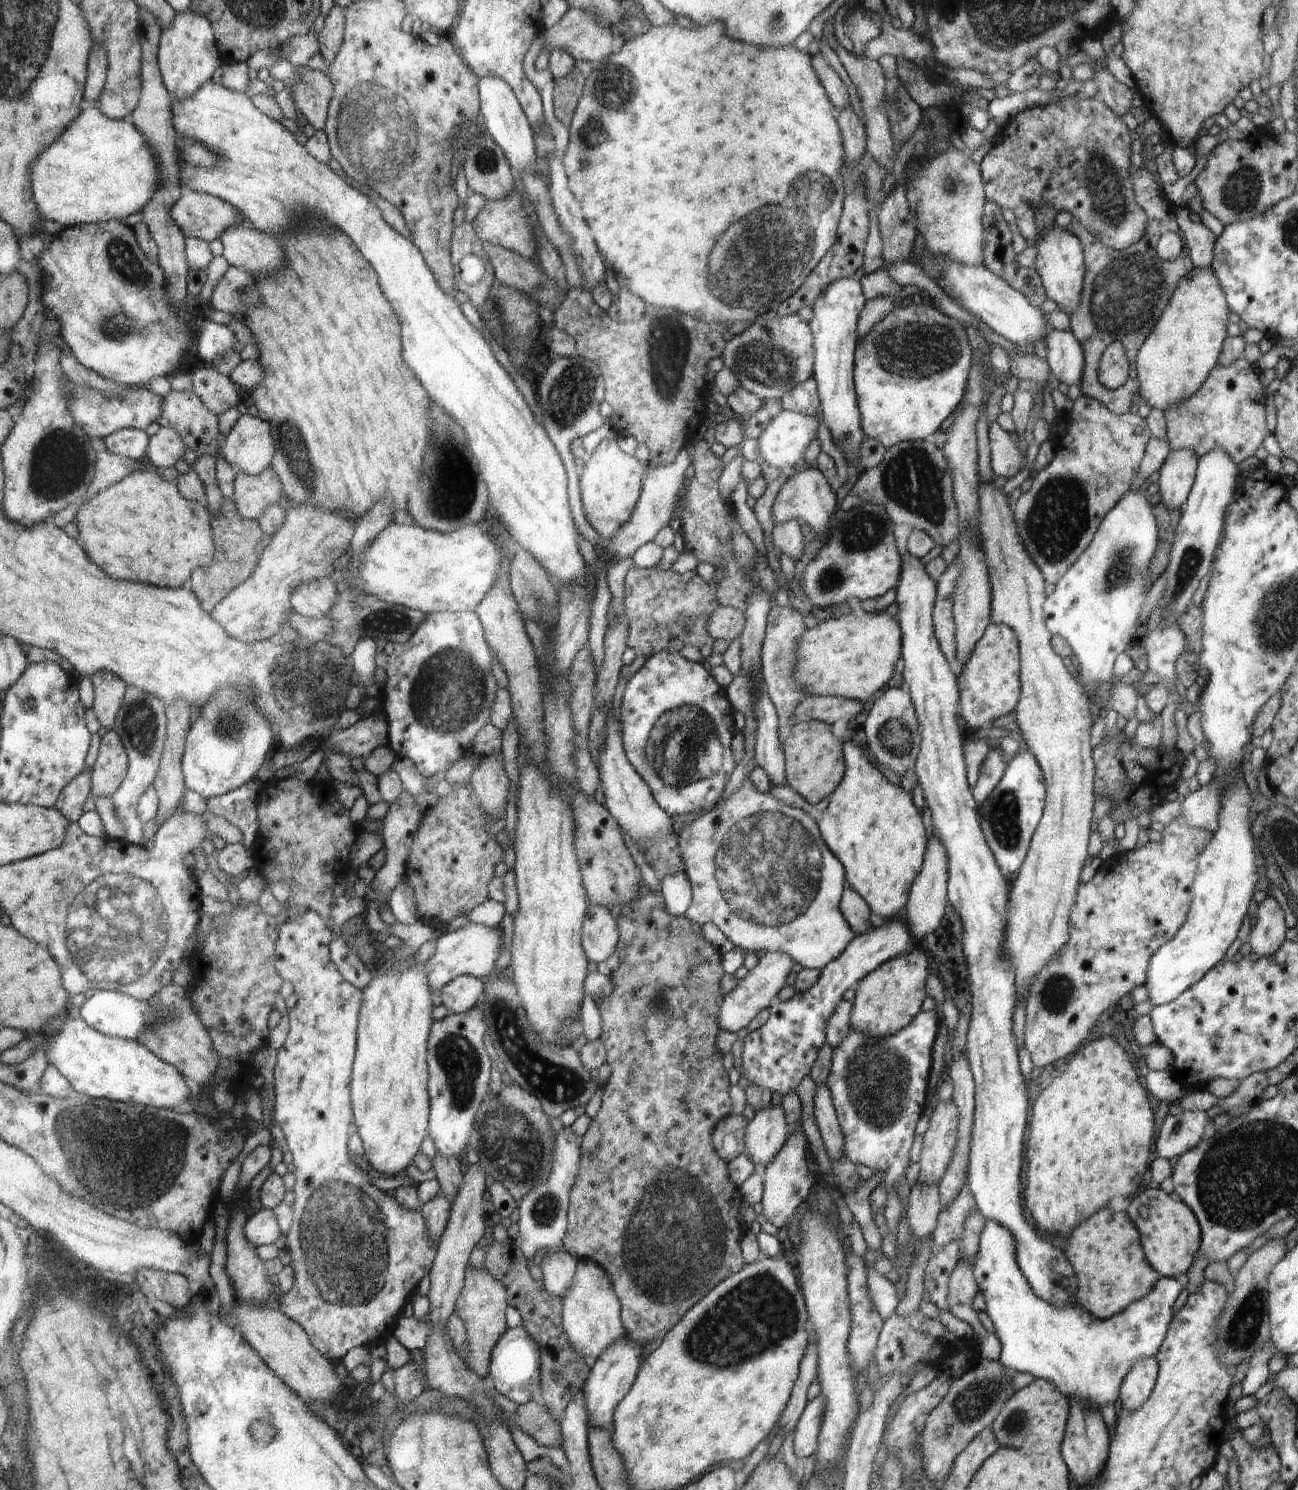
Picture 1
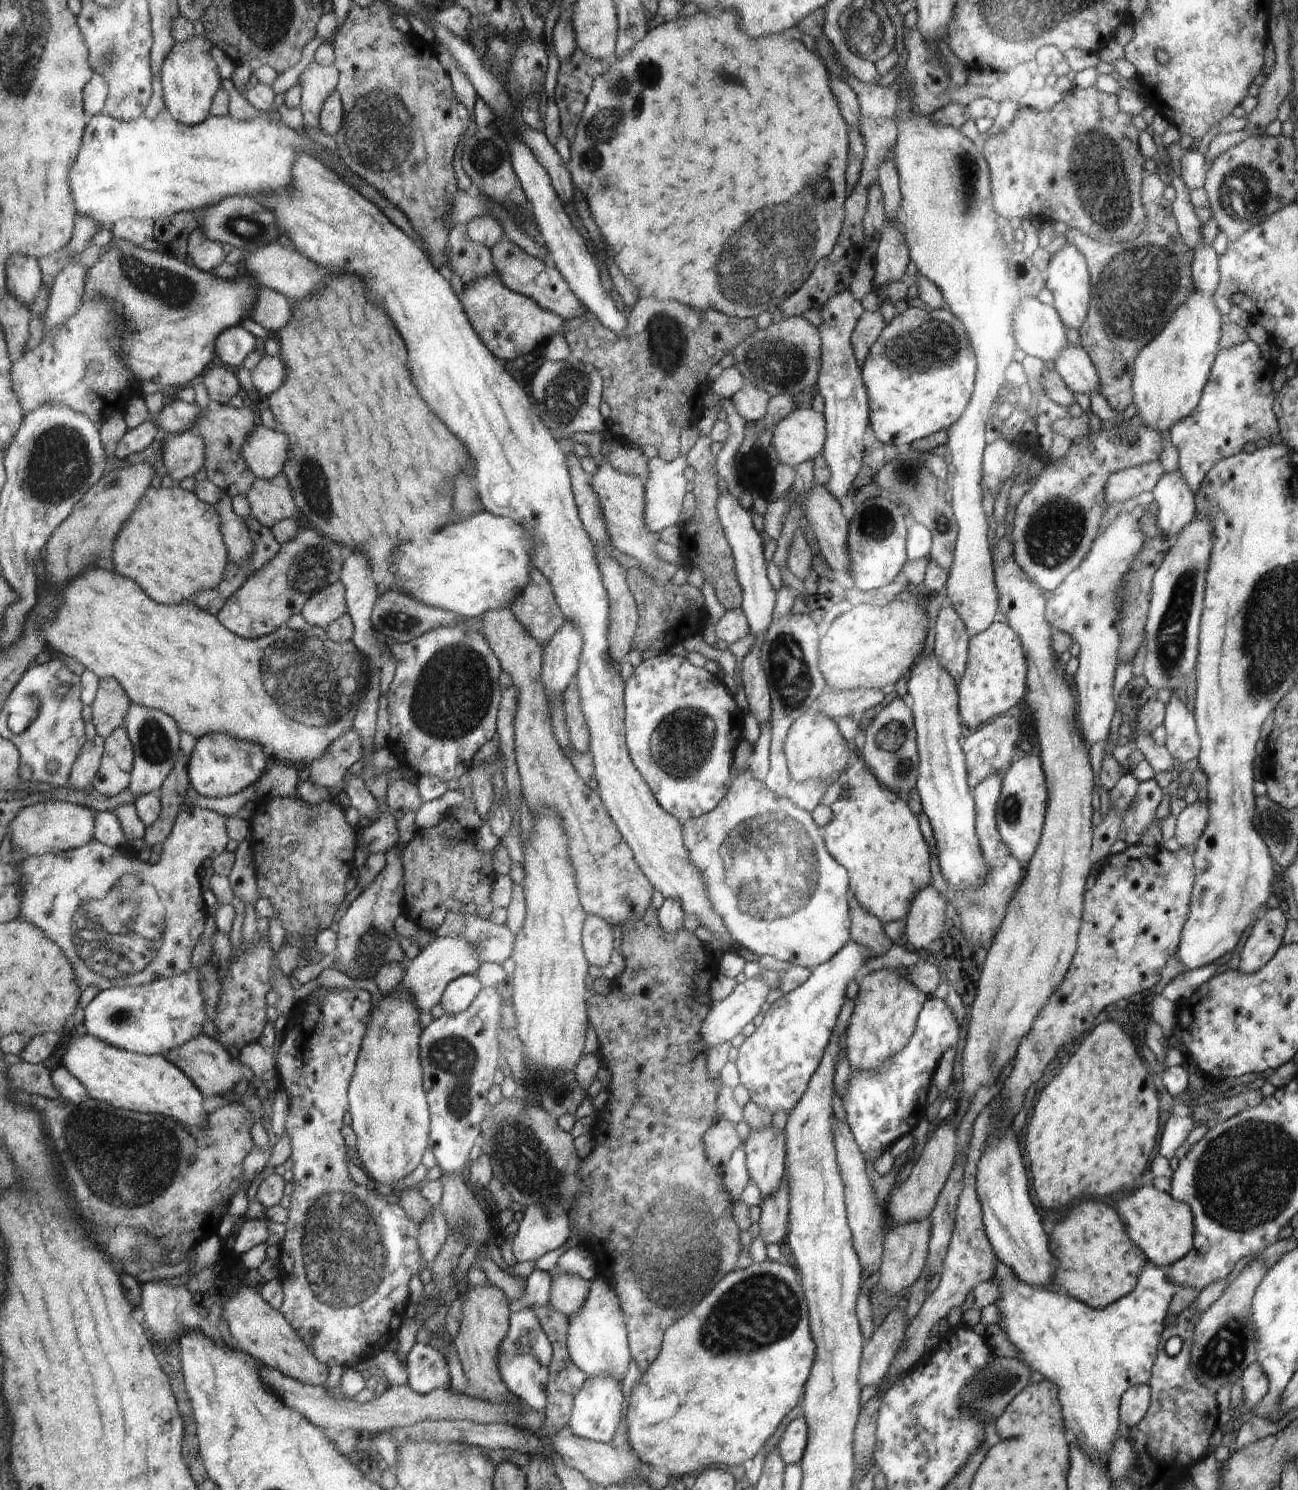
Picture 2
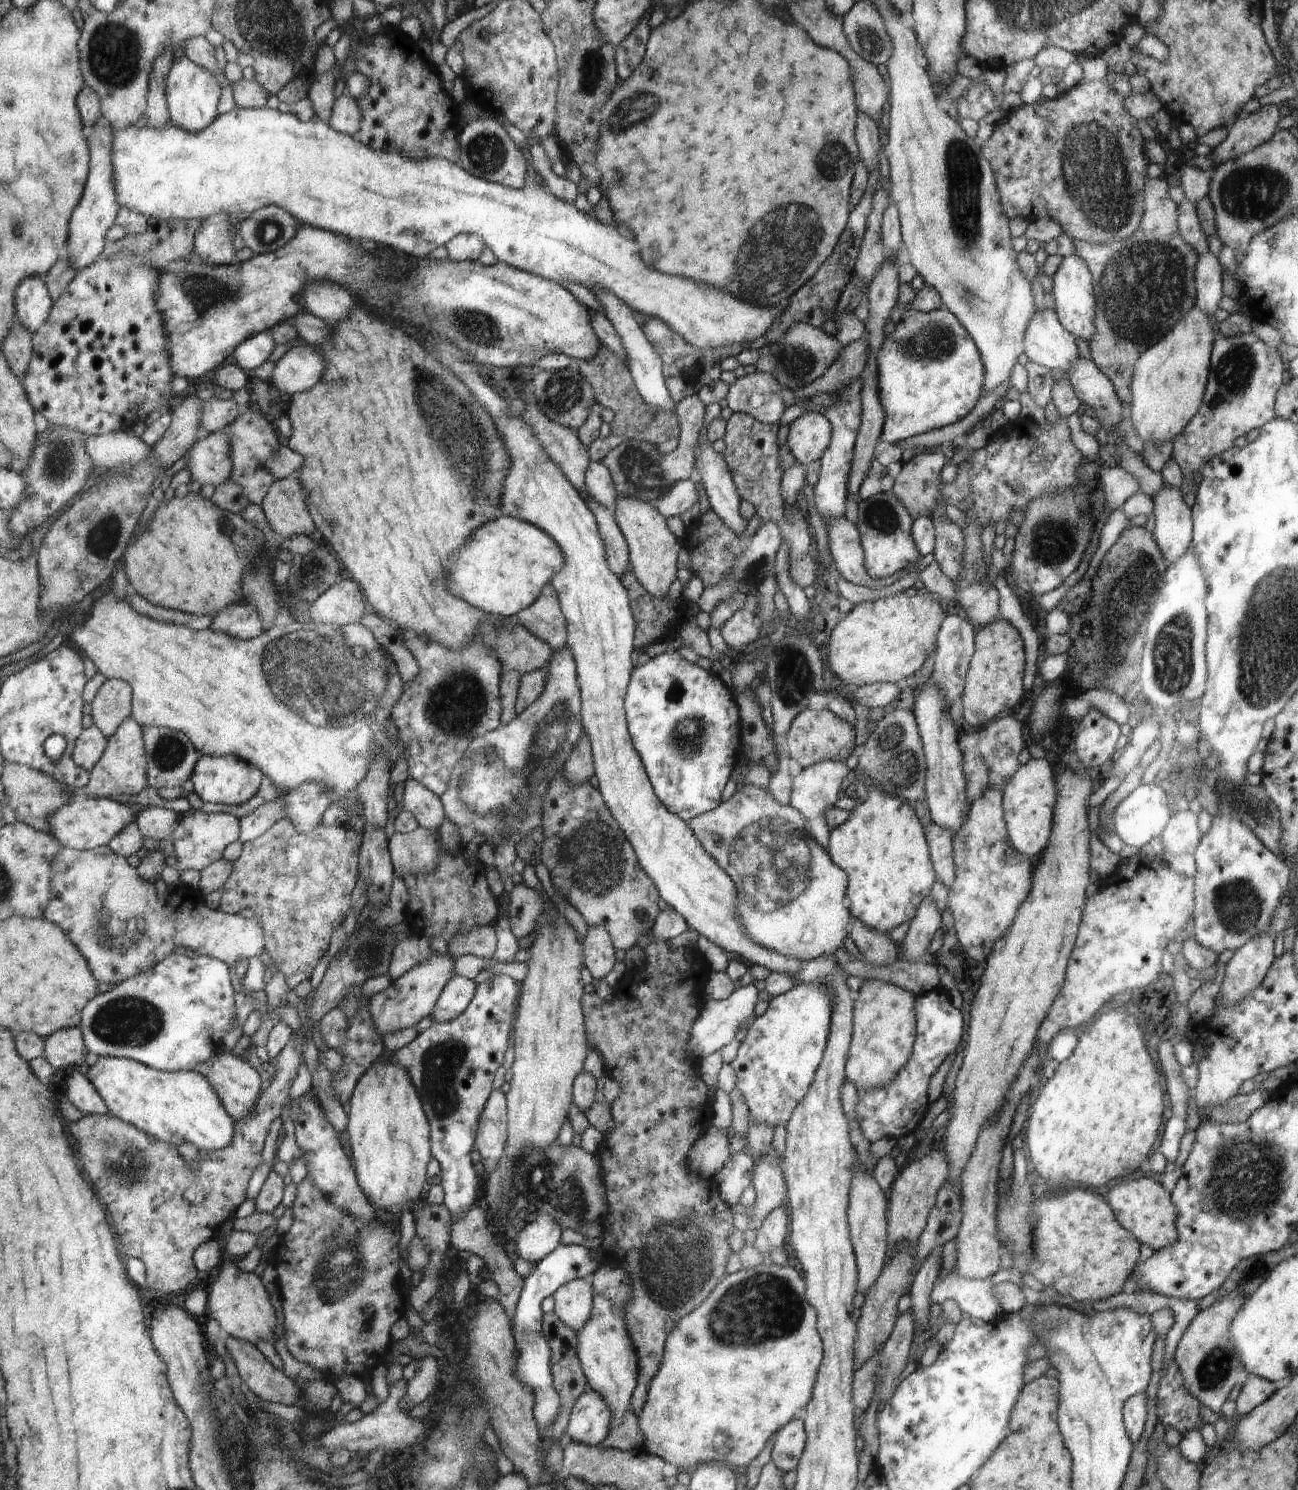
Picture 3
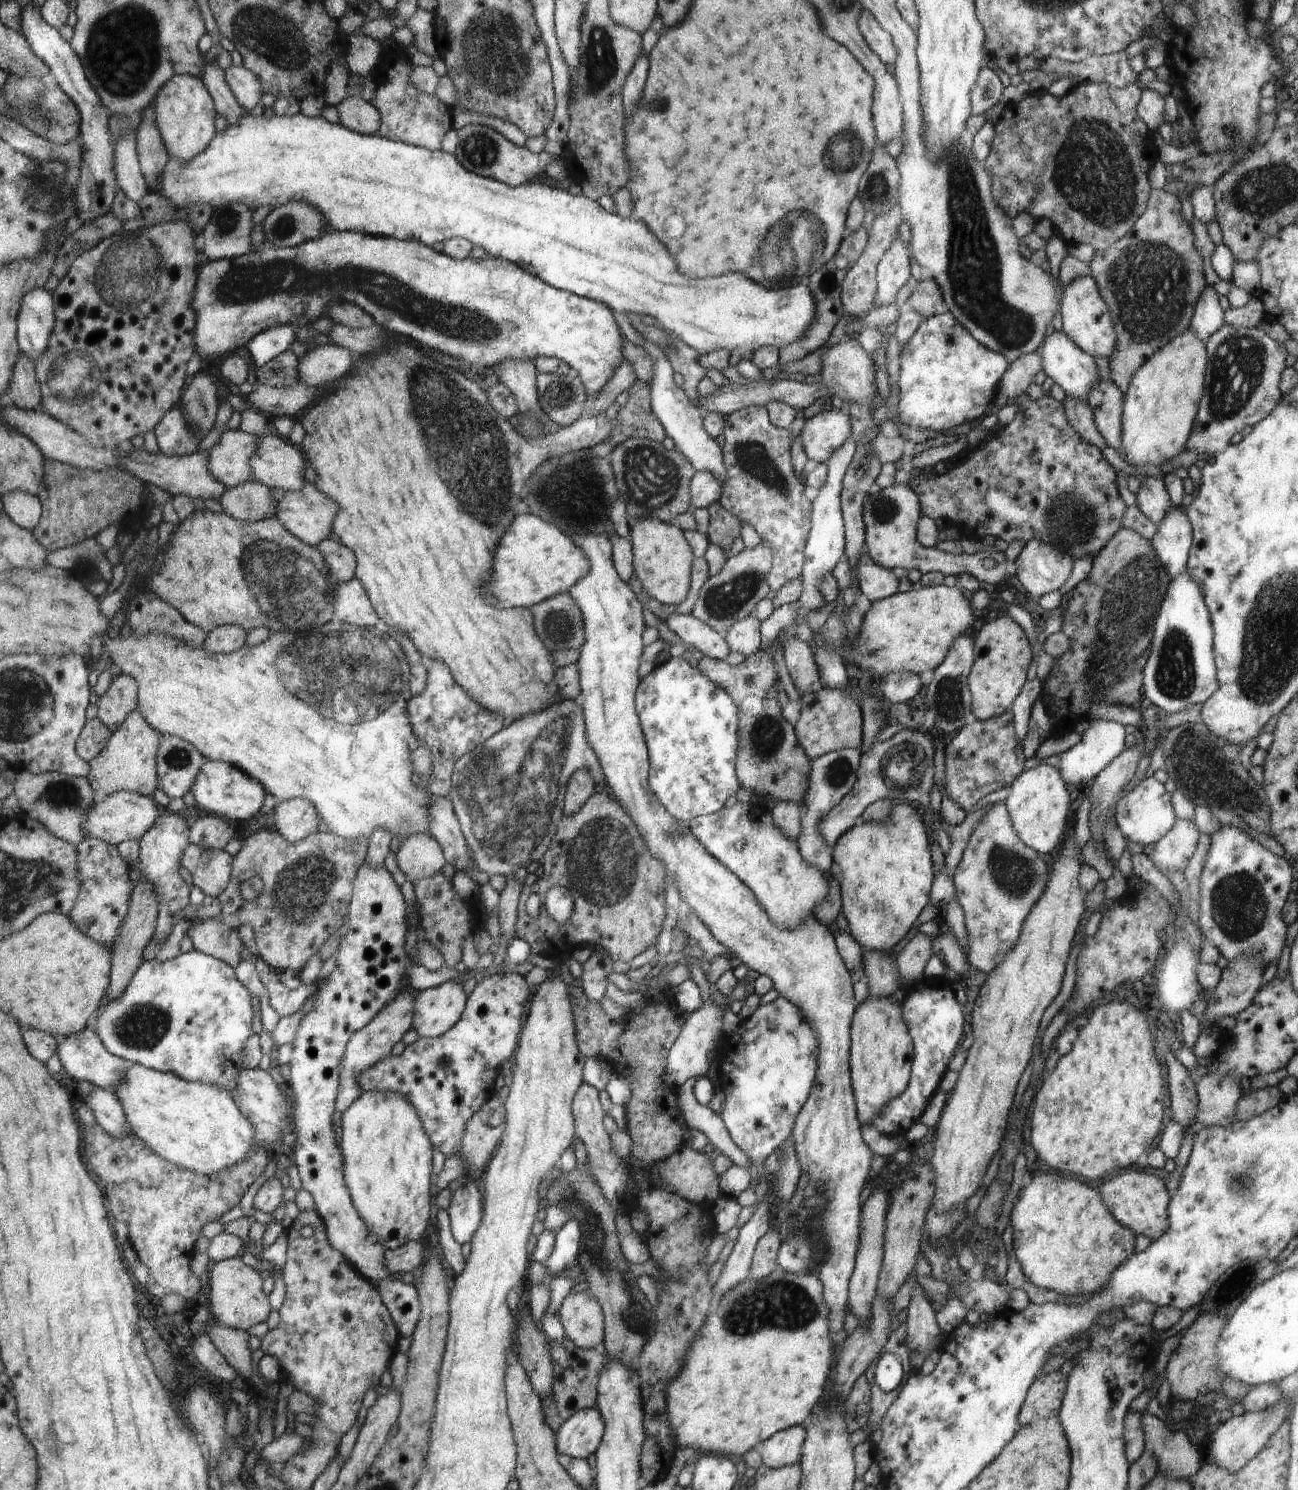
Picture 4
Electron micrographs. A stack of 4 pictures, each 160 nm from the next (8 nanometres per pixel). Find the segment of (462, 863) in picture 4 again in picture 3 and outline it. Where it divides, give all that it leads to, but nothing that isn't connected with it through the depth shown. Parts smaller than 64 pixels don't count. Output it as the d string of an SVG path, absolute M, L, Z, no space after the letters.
M408 779L403 786L401 808L412 814L420 827L432 831L438 831L445 814L439 796L414 779Z

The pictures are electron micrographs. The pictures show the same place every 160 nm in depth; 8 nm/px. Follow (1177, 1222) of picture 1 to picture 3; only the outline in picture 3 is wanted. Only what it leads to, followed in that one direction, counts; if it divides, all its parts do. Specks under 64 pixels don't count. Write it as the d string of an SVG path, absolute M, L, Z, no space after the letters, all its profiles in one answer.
M1153 1175L1130 1178L1120 1184L1114 1184L1106 1200L1114 1211L1120 1225L1129 1230L1143 1245L1149 1246L1153 1251L1173 1245L1178 1236L1177 1210L1171 1201L1171 1193L1166 1191Z

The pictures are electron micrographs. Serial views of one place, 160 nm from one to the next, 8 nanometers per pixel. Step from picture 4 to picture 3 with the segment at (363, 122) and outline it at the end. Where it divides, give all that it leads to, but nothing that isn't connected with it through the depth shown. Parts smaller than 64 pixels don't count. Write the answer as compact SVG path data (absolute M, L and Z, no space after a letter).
M345 92L335 99L329 124L339 133L346 133L354 138L361 123L361 110L357 100Z

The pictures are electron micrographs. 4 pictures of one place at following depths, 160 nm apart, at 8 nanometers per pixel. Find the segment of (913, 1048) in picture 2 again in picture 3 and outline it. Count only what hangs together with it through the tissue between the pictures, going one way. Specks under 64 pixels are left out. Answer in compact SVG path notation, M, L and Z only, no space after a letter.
M942 985L916 997L917 1036L914 1052L907 1066L899 1072L894 1082L886 1087L876 1087L874 1090L858 1090L859 1101L855 1107L862 1134L871 1143L884 1136L899 1139L906 1134L914 1133L916 1126L922 1122L928 1100L926 1090L932 1074L936 1074L938 1066L948 1058L948 1054L960 1050L964 1020L960 1010L956 1010L948 998L948 990Z

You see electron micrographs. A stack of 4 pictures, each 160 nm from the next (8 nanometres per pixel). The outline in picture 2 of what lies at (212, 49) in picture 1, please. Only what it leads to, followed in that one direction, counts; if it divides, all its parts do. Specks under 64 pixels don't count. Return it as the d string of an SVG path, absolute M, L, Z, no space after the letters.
M196 35L191 41L176 43L174 50L165 58L163 66L162 84L166 108L178 122L187 125L197 125L210 116L212 96L220 86L220 74L216 68L214 58L210 56L211 42Z

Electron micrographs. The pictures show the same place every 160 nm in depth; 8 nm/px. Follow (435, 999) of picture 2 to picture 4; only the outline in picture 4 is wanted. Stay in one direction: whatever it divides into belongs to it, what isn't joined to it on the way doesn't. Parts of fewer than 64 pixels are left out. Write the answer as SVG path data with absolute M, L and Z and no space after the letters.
M408 986L407 992L402 992L402 996L397 996L392 1004L389 1004L380 1015L371 1023L366 1024L366 1027L353 1037L352 1042L348 1045L348 1051L345 1053L345 1059L342 1060L341 1093L337 1101L339 1113L347 1111L361 1098L361 1076L388 1058L394 1045L401 1042L403 1035L413 1029L415 992L411 986Z

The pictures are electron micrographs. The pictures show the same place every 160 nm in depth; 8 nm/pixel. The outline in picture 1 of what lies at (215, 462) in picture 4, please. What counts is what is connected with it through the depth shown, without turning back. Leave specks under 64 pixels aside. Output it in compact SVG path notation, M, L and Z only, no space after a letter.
M170 425L162 427L152 435L147 461L155 468L170 468L184 458L186 448L188 448L186 441L177 428Z

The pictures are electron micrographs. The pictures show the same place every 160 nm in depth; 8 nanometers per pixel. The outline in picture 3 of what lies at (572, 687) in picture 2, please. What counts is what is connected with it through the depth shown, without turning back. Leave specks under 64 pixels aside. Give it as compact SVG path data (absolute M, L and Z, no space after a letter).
M585 730L581 732L580 743L570 751L562 768L564 778L574 785L589 782L589 778L595 774L591 742Z

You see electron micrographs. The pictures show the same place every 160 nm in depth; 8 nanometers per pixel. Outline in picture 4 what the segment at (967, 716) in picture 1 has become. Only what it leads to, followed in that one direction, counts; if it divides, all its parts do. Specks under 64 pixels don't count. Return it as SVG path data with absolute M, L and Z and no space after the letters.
M1004 616L988 622L980 630L976 637L976 662L973 664L973 672L969 676L969 688L973 694L973 709L976 716L975 720L989 720L994 716L1000 716L1002 710L1006 710L1014 700L1021 694L1020 688L1026 684L1026 670L1032 660L1032 650L1028 644L1028 638L1024 630L1012 620Z

